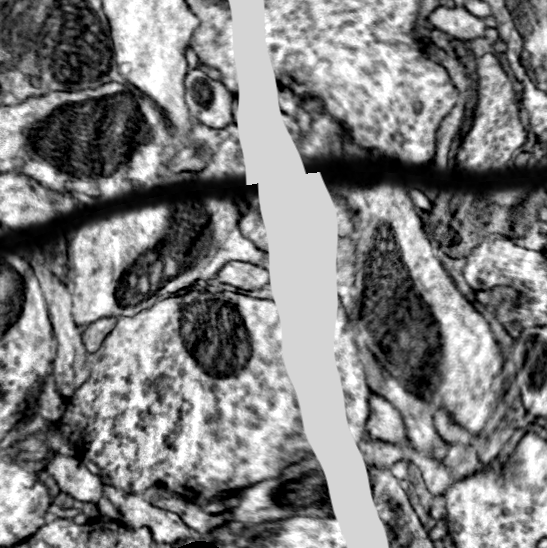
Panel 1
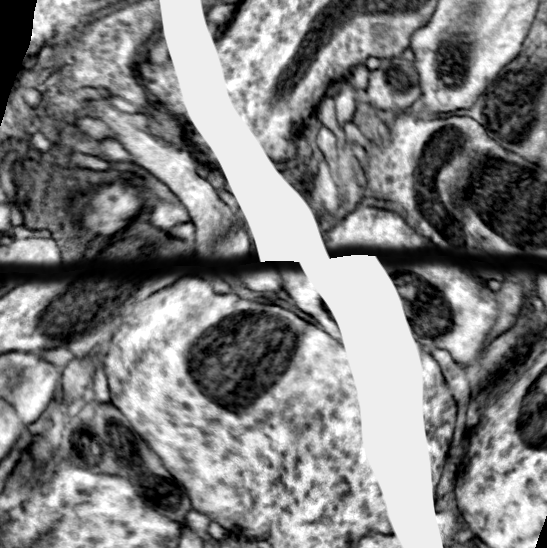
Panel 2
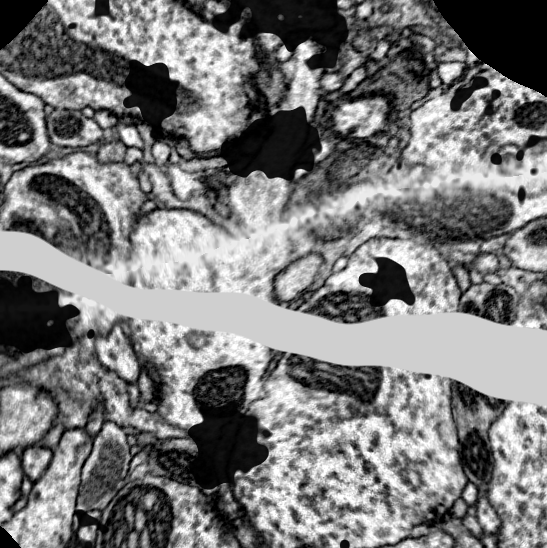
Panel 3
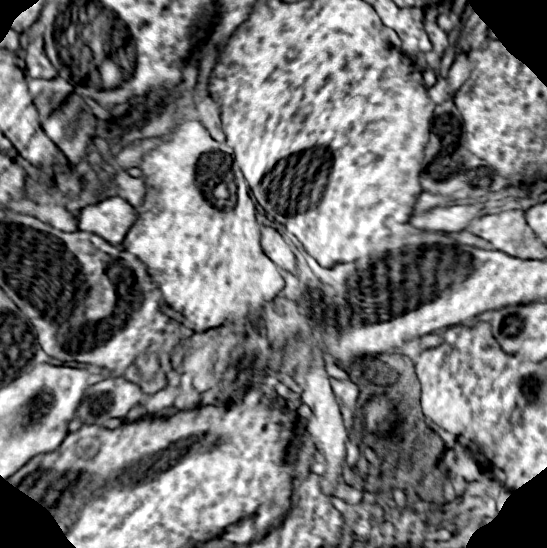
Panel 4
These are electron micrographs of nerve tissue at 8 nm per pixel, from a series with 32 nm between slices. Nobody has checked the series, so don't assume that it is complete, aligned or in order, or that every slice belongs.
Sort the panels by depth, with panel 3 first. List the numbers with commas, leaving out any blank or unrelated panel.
3, 2, 4, 1

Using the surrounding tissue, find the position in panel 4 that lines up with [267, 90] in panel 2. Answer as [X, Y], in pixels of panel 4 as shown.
[235, 445]

